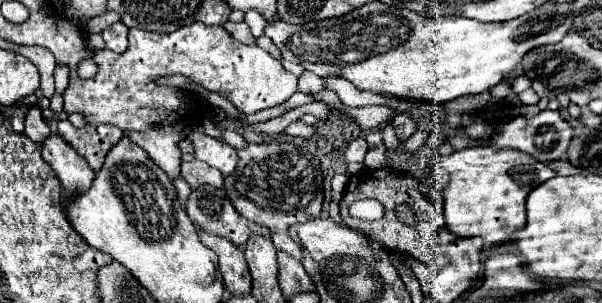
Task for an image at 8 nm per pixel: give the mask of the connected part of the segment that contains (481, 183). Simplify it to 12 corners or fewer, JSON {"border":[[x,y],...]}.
{"border":[[519,149],[443,155],[447,229],[525,227],[527,195],[557,175]]}

